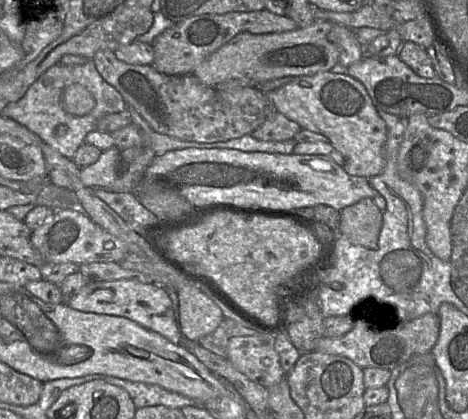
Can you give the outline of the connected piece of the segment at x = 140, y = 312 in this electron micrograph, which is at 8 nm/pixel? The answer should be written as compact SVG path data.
M127 279L90 281L77 295L70 298L68 305L82 312L128 318L161 334L174 344L181 344L182 332L175 319L171 299L167 291L159 284L141 283Z

